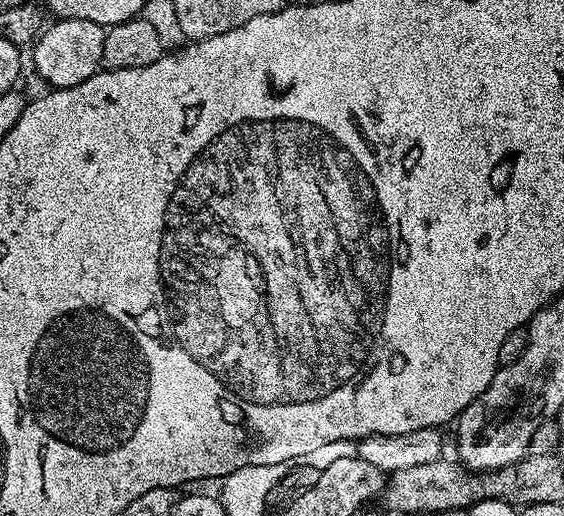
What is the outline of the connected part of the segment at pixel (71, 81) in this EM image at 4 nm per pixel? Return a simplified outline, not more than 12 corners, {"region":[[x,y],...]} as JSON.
{"region":[[55,19],[34,41],[33,71],[51,89],[103,67],[106,28]]}

